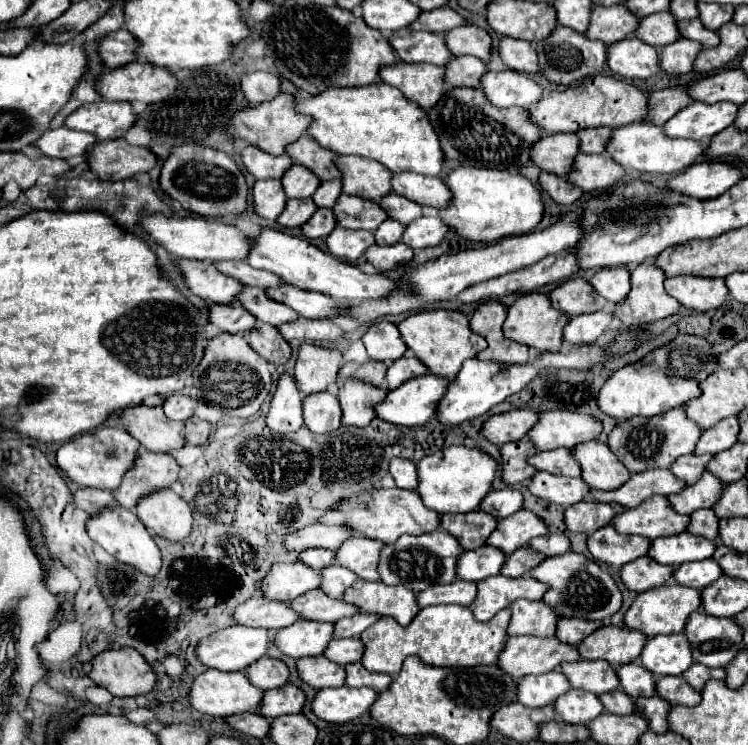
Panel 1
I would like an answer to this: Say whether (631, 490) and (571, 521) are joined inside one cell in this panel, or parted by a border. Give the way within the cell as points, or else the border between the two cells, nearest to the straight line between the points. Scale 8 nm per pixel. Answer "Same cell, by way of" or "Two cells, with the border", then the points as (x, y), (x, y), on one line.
Two cells, with the border (588, 499), (590, 501), (595, 502), (620, 504), (622, 507), (625, 507), (626, 509)

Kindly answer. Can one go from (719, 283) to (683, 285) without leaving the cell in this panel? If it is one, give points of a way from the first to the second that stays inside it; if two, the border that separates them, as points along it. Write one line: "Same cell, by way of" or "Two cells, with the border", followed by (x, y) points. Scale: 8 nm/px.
Same cell, by way of (710, 296), (686, 295)

